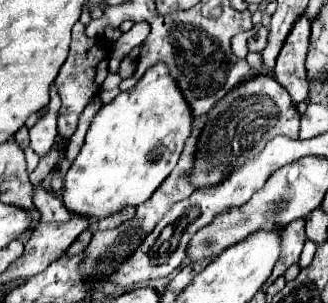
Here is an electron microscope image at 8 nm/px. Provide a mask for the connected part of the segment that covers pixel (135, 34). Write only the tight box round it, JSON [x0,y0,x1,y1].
[108,24,149,74]

